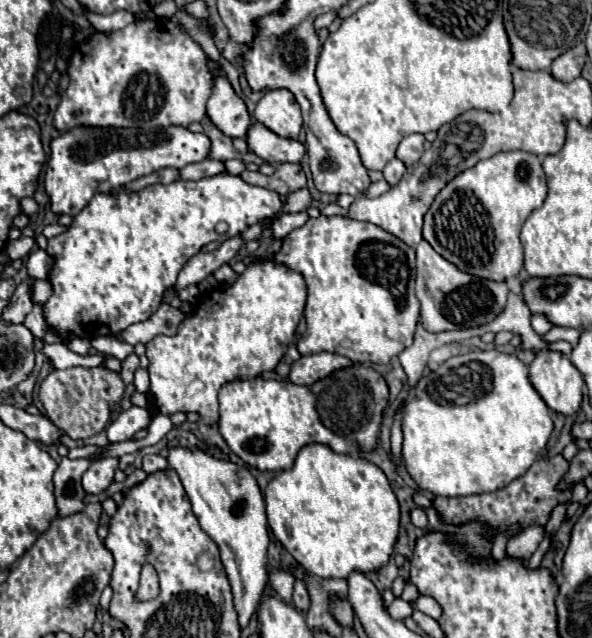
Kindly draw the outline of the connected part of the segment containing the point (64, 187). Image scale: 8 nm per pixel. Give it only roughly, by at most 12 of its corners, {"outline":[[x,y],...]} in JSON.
{"outline":[[76,126],[44,190],[76,216],[98,192],[208,156],[188,128]]}

